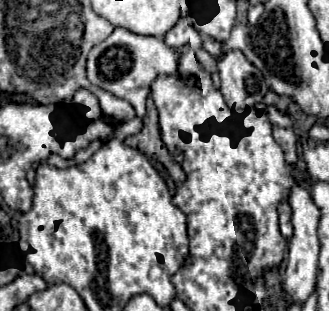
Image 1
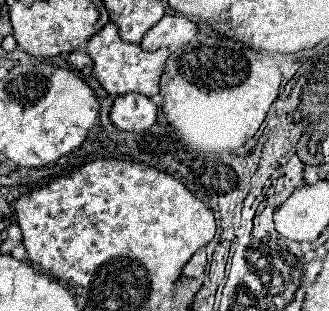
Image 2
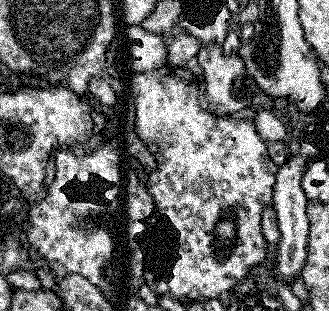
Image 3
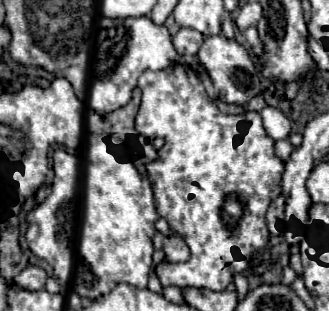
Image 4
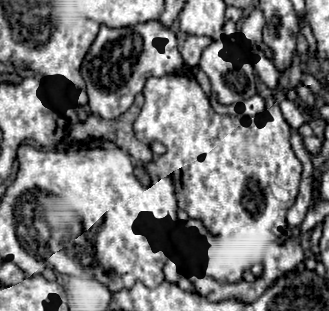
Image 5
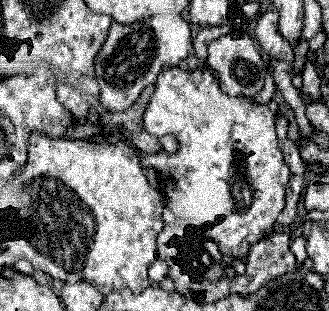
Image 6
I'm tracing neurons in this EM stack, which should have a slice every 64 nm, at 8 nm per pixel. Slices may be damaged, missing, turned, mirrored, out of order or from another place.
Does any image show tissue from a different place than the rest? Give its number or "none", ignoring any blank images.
2

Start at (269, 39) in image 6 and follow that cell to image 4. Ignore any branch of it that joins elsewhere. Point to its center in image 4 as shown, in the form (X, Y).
(249, 14)

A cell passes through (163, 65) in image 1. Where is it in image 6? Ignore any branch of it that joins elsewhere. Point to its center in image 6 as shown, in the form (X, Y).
(132, 57)

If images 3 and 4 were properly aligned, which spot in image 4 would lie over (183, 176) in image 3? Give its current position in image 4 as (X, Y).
(191, 172)

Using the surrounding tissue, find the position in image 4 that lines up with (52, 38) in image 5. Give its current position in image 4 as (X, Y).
(81, 36)

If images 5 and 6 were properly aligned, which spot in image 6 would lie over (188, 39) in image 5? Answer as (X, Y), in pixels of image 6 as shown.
(199, 33)

